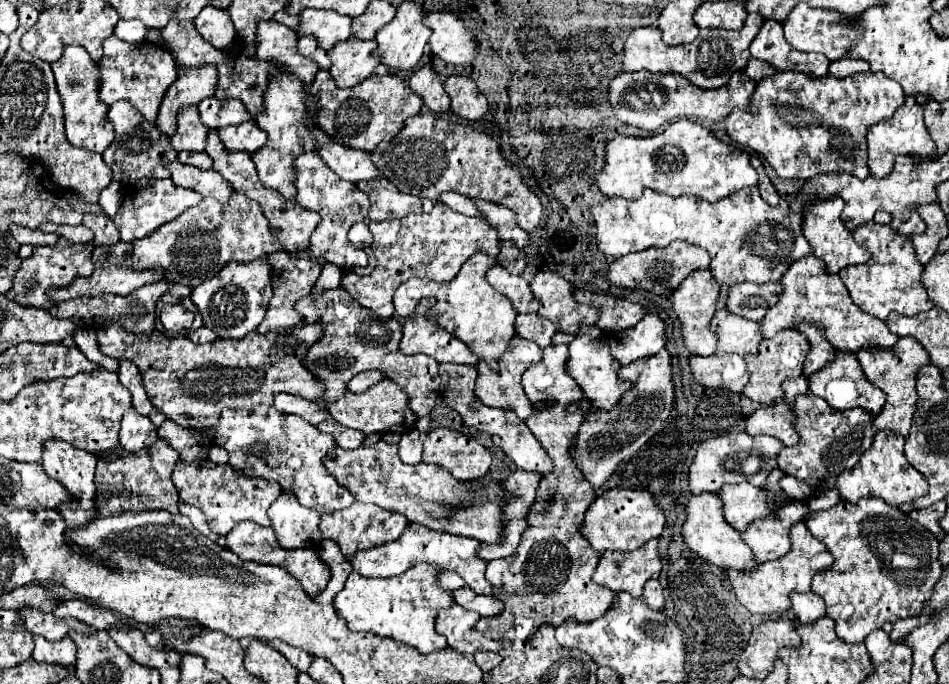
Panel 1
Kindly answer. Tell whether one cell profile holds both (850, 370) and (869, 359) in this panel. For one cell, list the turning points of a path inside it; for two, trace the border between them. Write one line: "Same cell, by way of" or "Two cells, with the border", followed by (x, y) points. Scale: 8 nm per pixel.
Two cells, with the border (854, 353), (854, 357), (857, 357), (861, 368), (864, 370), (865, 378), (873, 386), (881, 389), (886, 396), (886, 402), (881, 413), (873, 418)

